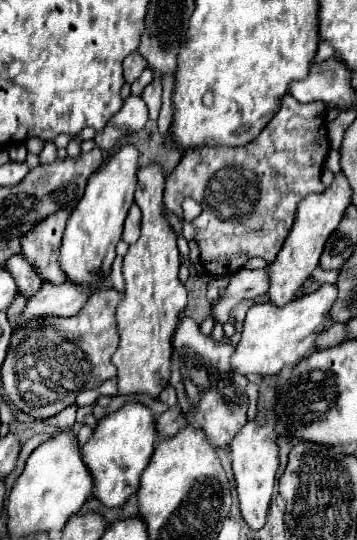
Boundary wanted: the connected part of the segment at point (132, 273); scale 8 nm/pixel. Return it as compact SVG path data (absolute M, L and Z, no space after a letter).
M151 162L149 166L139 168L137 178L139 186L135 190L135 202L143 214L141 236L129 246L123 260L125 298L117 308L119 346L113 354L113 364L117 366L119 394L147 392L149 396L159 396L169 376L171 332L175 330L175 320L179 320L187 306L187 290L179 280L181 258L177 250L177 236L163 212L165 170L161 164Z

